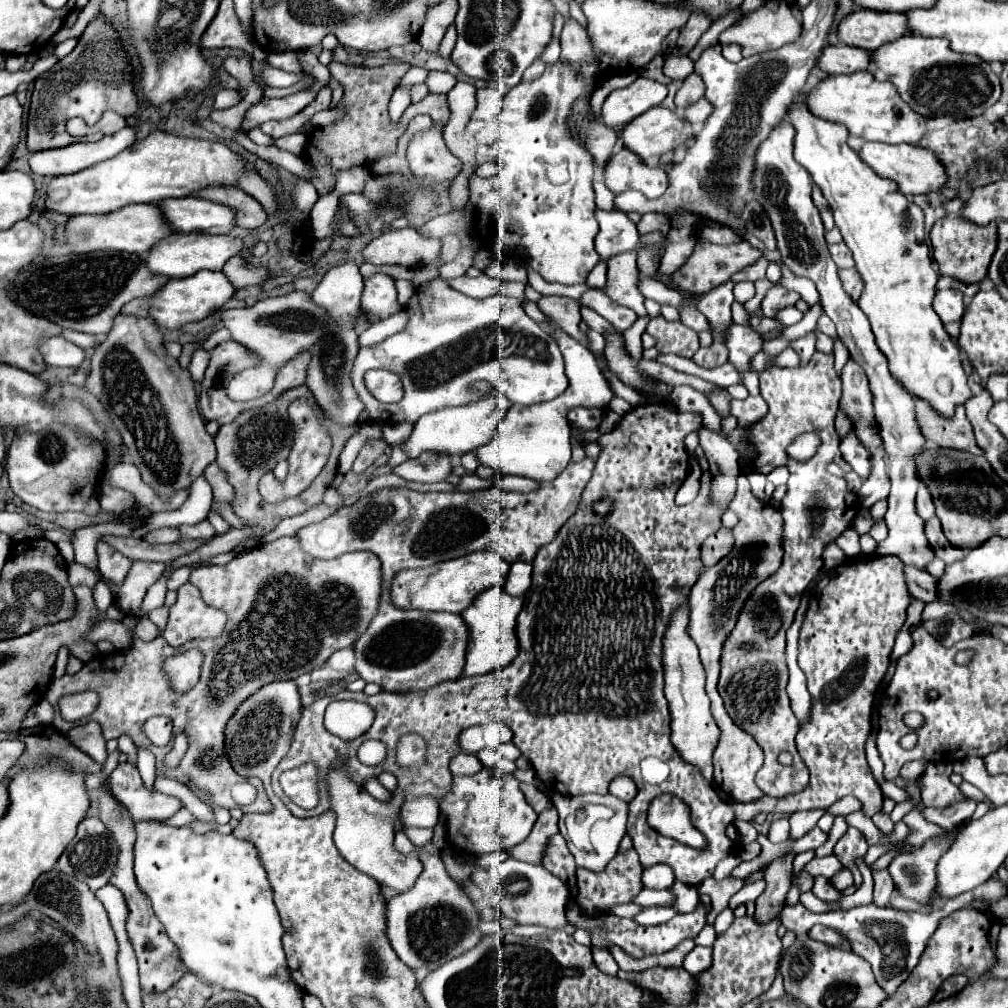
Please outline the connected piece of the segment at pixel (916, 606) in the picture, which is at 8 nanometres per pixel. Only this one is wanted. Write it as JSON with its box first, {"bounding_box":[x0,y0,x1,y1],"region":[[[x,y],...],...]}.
{"bounding_box":[901,599,925,630],"region":[[[913,599],[907,609],[907,619],[901,630],[909,630],[911,626],[918,626],[921,621],[921,615],[925,604],[917,599]]]}

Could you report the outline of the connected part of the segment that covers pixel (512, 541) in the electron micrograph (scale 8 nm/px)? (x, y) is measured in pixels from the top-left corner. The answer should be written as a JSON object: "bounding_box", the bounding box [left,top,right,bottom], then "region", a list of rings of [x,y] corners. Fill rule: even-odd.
{"bounding_box":[297,459,593,585],"region":[[[583,459],[577,465],[569,465],[557,479],[541,483],[539,491],[533,493],[509,493],[501,487],[491,487],[473,493],[417,493],[409,489],[379,489],[373,495],[357,501],[355,505],[343,507],[327,519],[307,525],[297,531],[301,547],[305,553],[317,559],[335,559],[347,551],[371,551],[381,561],[383,585],[391,585],[391,579],[401,569],[429,567],[439,561],[457,559],[473,551],[493,551],[505,561],[533,561],[537,549],[557,535],[557,529],[577,511],[581,493],[591,479],[593,459]]]}

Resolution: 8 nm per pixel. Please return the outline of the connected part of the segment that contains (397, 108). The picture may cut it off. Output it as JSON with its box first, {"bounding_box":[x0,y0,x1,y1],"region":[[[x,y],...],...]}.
{"bounding_box":[388,86,411,121],"region":[[[411,86],[398,87],[393,92],[390,102],[388,104],[389,117],[393,121],[400,119],[404,111],[409,107],[411,102],[410,97]]]}

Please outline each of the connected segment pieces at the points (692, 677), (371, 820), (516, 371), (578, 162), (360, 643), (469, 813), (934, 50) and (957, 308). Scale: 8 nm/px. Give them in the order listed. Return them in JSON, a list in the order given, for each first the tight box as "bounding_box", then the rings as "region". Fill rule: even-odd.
[{"bounding_box":[663,605,719,781],"region":[[[687,605],[679,607],[673,613],[673,619],[667,627],[665,639],[663,639],[663,669],[665,669],[665,697],[669,701],[671,711],[671,741],[679,755],[687,761],[697,765],[703,771],[703,777],[707,781],[713,779],[713,765],[711,765],[711,753],[715,749],[719,729],[709,713],[709,697],[705,695],[705,671],[699,661],[697,645],[687,635],[687,619],[689,611]]]},{"bounding_box":[327,769,421,893],"region":[[[341,769],[331,771],[327,783],[331,795],[331,811],[337,813],[337,827],[333,833],[333,841],[339,853],[359,871],[371,875],[379,883],[393,887],[399,893],[409,891],[421,873],[421,863],[413,855],[401,855],[393,843],[397,815],[404,803],[402,792],[396,789],[389,803],[381,803],[375,797],[371,797],[361,785],[351,783]]]},{"bounding_box":[351,279,569,423],"region":[[[437,279],[427,285],[421,285],[415,295],[409,299],[407,309],[409,323],[403,331],[387,337],[385,341],[365,347],[359,351],[359,355],[353,361],[351,369],[351,381],[365,405],[365,413],[369,417],[361,417],[361,421],[385,421],[385,423],[417,423],[417,419],[429,411],[435,411],[439,407],[447,405],[463,405],[473,401],[473,393],[469,391],[469,385],[473,381],[489,381],[499,395],[511,399],[513,403],[531,405],[539,401],[549,401],[559,397],[567,387],[569,379],[565,375],[565,359],[561,357],[559,345],[553,339],[553,335],[537,325],[521,307],[521,301],[505,295],[491,295],[485,299],[473,299],[465,297],[463,293],[451,289],[445,285],[445,281]],[[367,369],[387,369],[401,377],[405,395],[399,403],[381,405],[363,385],[363,373]]]},{"bounding_box":[469,63,599,285],"region":[[[561,63],[545,69],[545,73],[533,83],[519,83],[505,97],[505,105],[499,113],[499,141],[501,153],[496,153],[498,161],[503,164],[499,175],[489,179],[479,179],[471,175],[469,191],[471,203],[481,211],[483,220],[477,221],[479,234],[485,243],[494,243],[501,251],[519,249],[529,255],[529,265],[545,279],[563,285],[585,283],[587,273],[599,263],[599,255],[593,247],[597,235],[595,219],[595,193],[593,193],[593,157],[583,149],[579,141],[571,137],[569,127],[565,125],[573,101],[589,89],[583,81],[575,77],[569,67]]]},{"bounding_box":[355,591,469,691],"region":[[[385,591],[379,597],[379,609],[373,615],[373,621],[369,623],[369,629],[355,641],[355,655],[357,655],[355,669],[361,679],[365,679],[367,683],[377,683],[385,691],[423,691],[441,681],[461,677],[469,638],[469,630],[460,614],[395,609],[389,601],[389,591]]]},{"bounding_box":[441,769,537,853],"region":[[[481,769],[475,775],[455,775],[449,793],[441,799],[441,813],[447,817],[449,841],[469,853],[493,853],[511,849],[525,841],[537,813],[527,805],[519,791],[519,781],[509,773]]]},{"bounding_box":[867,35,1001,117],"region":[[[905,35],[885,43],[881,49],[871,51],[867,71],[873,73],[877,81],[893,83],[899,97],[923,117],[977,117],[1001,97],[1001,81],[987,61],[977,55],[955,53],[949,49],[949,43],[939,37]]]},{"bounding_box":[933,289,965,323],"region":[[[939,289],[937,297],[933,299],[933,309],[941,317],[943,323],[961,319],[963,311],[965,311],[963,293],[957,289]]]}]

